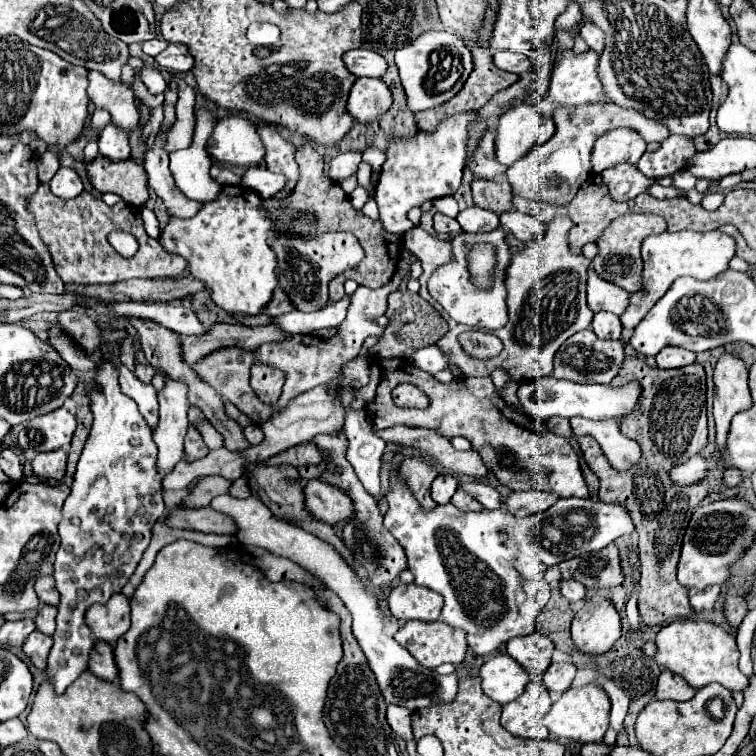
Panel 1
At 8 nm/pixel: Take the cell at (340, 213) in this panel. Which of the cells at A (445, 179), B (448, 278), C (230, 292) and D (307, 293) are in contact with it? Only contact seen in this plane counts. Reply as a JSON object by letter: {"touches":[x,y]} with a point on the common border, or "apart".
{"A":{"touches":[386,230]},"B":"apart","C":{"touches":[270,213]},"D":{"touches":[332,231]}}

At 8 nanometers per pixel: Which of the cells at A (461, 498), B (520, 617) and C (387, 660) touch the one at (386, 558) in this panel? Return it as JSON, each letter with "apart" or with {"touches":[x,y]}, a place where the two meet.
{"A":"apart","B":{"touches":[397,540]},"C":{"touches":[369,584]}}

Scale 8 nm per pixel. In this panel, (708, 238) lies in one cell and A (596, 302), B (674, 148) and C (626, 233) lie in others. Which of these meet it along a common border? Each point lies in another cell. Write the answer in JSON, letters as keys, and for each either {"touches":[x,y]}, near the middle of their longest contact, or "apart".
{"A":{"touches":[627,304]},"B":"apart","C":{"touches":[642,260]}}

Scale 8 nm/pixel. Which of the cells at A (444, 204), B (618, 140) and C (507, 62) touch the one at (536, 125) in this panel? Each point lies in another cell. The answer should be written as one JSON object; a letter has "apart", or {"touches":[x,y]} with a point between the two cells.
{"A":"apart","B":"apart","C":"apart"}

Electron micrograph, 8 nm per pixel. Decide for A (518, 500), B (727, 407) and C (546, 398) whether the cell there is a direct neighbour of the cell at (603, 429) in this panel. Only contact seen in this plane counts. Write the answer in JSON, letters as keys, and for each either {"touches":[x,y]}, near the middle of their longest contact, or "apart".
{"A":"apart","B":"apart","C":{"touches":[595,420]}}

